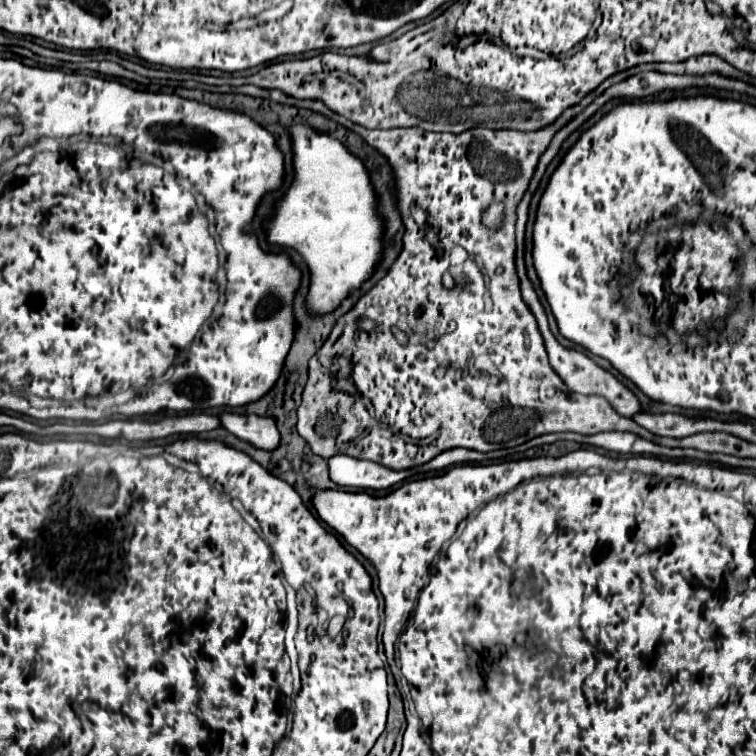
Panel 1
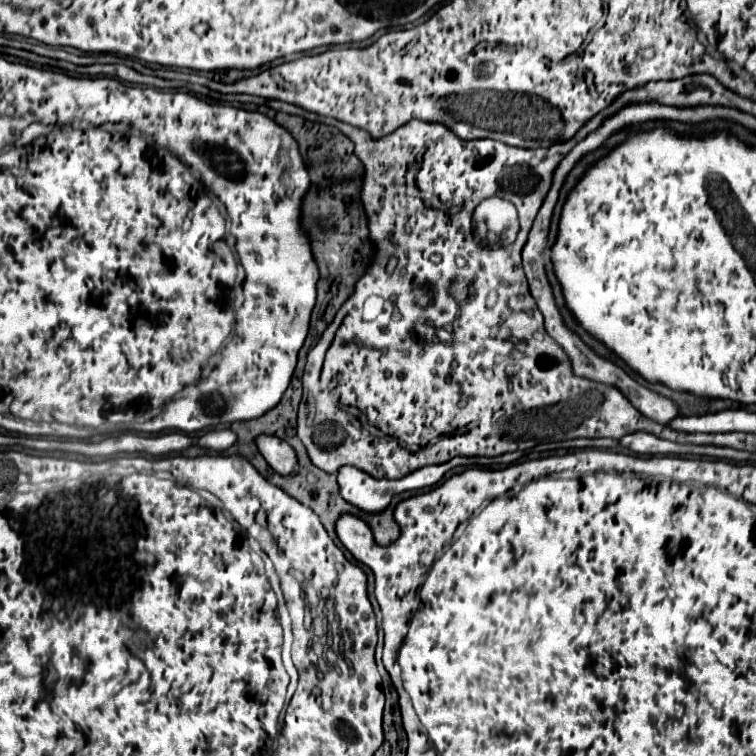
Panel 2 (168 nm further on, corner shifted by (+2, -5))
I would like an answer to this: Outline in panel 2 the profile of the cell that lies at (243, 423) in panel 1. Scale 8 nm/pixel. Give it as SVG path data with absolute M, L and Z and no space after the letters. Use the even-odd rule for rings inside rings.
M260 435L258 437L258 449L264 455L264 459L268 461L268 465L280 473L280 475L294 475L296 473L296 451L282 439L278 437L268 437L268 435Z

